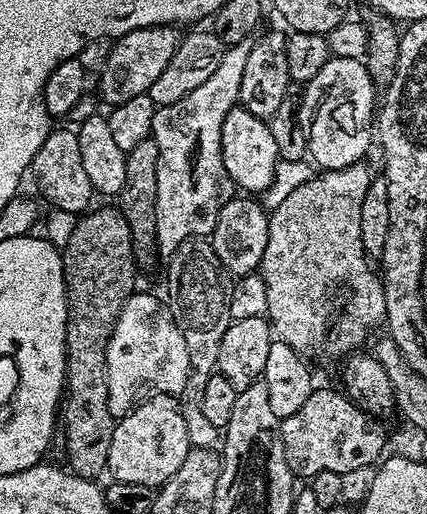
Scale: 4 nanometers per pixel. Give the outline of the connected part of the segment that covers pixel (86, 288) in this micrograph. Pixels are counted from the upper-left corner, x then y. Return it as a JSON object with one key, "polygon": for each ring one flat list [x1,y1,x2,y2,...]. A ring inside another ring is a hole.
{"polygon":[[120,208,96,209,86,212,78,220,61,254,67,299,67,396,63,401,65,457,69,460,68,468,75,475,90,479,100,478,100,473,104,474,109,467,115,418,109,406,107,391,107,343,111,339,111,331,115,331,123,303,138,288,139,274,138,263,133,258,131,227,127,227,127,219,123,219]]}

